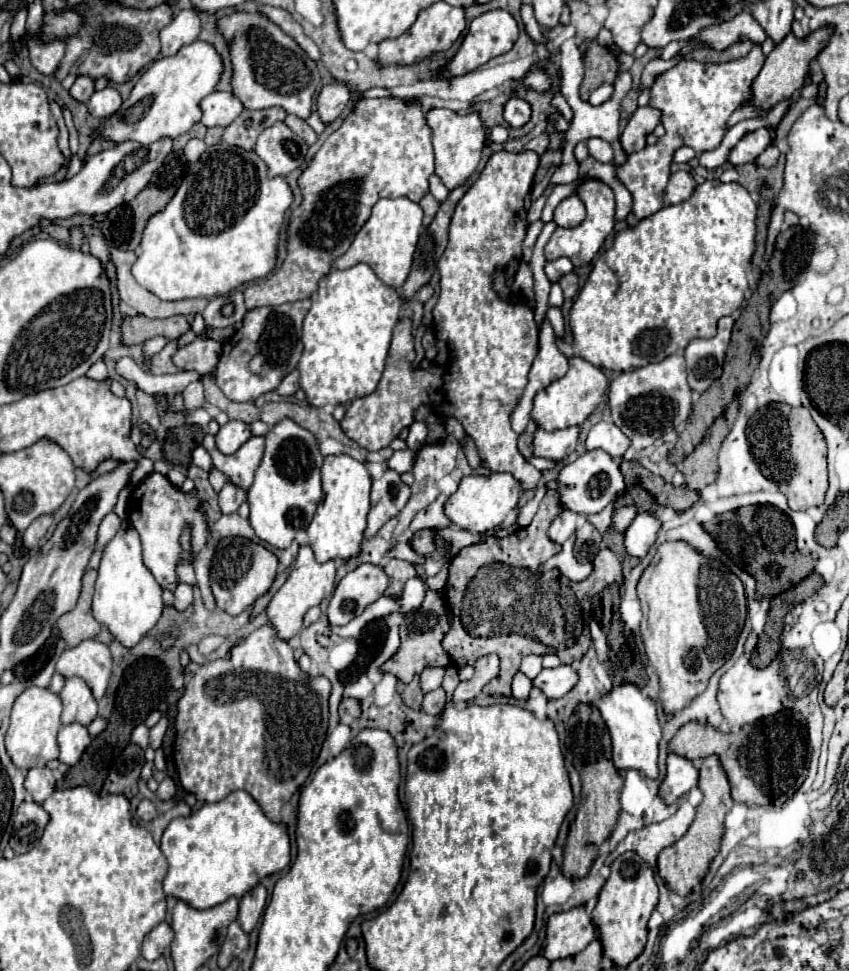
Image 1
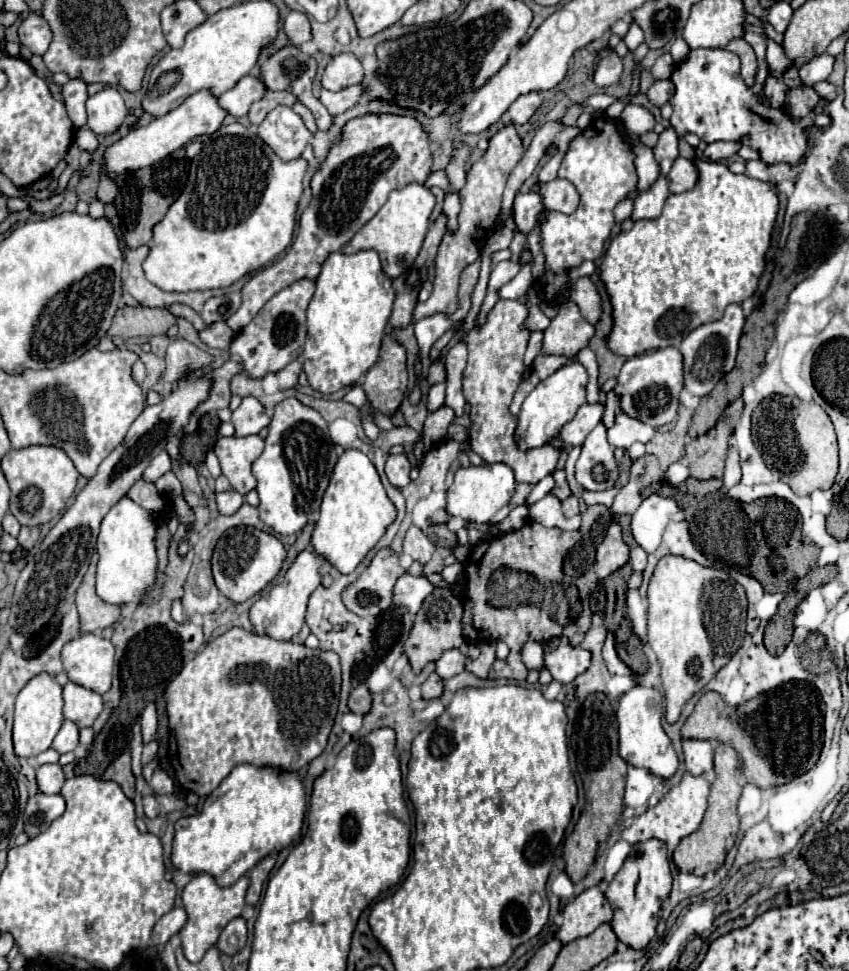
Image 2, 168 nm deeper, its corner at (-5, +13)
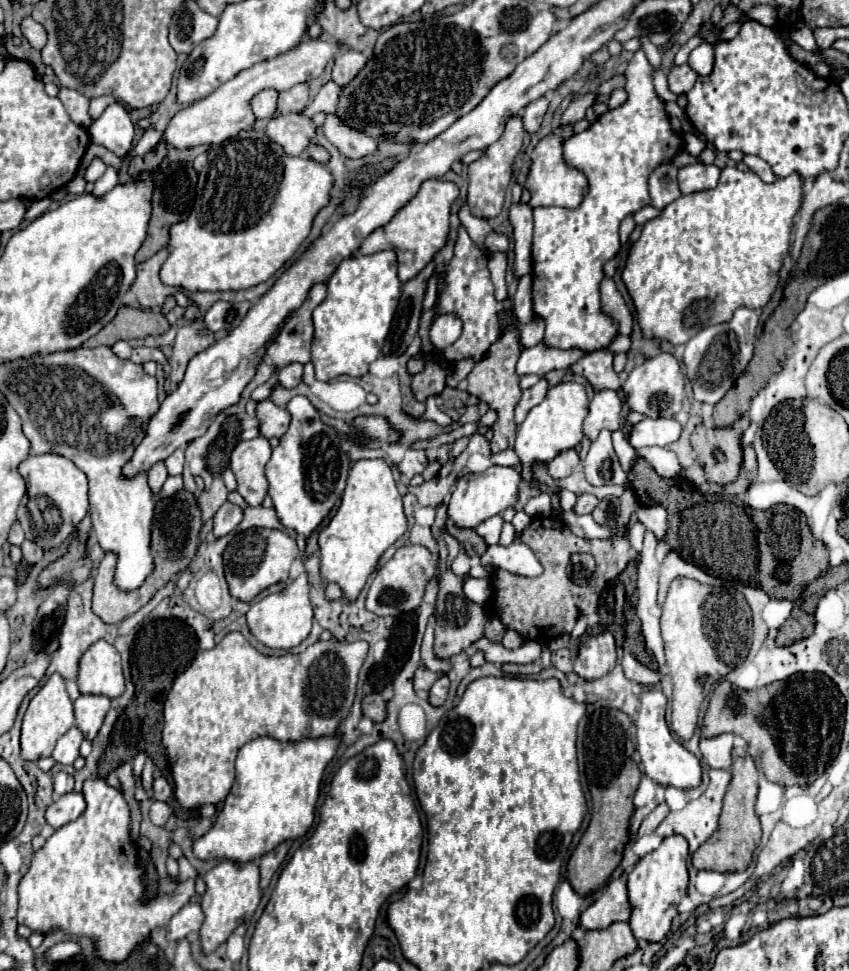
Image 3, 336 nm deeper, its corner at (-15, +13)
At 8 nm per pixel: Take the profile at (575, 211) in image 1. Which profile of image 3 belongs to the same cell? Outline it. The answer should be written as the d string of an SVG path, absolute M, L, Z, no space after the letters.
M572 126L568 128L556 128L548 138L542 138L540 144L532 152L532 166L526 180L526 188L532 194L530 208L536 206L564 206L564 208L578 208L584 200L584 194L588 192L588 180L580 170L574 170L566 166L562 158L562 142L574 134Z

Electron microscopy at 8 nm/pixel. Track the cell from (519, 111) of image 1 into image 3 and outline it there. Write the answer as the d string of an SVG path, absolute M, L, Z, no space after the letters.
M542 96L542 98L538 98L538 100L534 100L532 104L526 106L524 116L522 116L522 122L524 122L526 132L532 134L532 132L536 132L540 128L546 110L548 110L548 98L546 96Z

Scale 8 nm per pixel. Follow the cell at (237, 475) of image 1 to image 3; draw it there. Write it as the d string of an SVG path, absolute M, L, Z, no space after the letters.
M258 436L238 442L230 454L230 470L236 476L238 492L250 506L260 506L268 492L264 466L270 460L270 452L270 442Z

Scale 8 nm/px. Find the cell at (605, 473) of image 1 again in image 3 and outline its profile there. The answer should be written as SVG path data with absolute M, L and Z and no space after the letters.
M610 430L600 432L600 436L592 442L582 464L586 480L592 486L604 486L604 484L626 486L626 472L620 468L618 456L612 448Z

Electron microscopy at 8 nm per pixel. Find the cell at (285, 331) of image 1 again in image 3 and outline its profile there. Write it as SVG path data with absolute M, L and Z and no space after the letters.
M316 282L308 290L304 304L290 314L290 318L280 328L280 334L268 344L266 356L280 370L284 364L306 364L310 360L310 344L312 344L312 310L324 300L326 284Z

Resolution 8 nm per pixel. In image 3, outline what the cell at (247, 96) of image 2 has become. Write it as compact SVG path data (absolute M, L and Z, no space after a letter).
M264 90L252 98L252 112L256 118L268 118L276 112L276 90Z

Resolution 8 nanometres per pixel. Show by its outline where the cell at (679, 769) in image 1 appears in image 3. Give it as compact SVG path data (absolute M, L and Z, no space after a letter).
M720 734L716 738L700 740L702 760L708 768L730 768L730 750L732 750L734 734Z

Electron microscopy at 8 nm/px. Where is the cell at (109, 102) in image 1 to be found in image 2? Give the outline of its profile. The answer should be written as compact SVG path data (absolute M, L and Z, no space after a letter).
M110 86L90 96L86 102L86 110L88 110L88 128L100 136L114 134L128 114L120 92Z

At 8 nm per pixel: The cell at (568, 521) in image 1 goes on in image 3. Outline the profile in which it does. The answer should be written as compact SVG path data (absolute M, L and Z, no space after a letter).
M582 494L582 496L578 496L578 502L574 506L574 512L576 514L590 514L596 506L598 506L598 498L596 496Z

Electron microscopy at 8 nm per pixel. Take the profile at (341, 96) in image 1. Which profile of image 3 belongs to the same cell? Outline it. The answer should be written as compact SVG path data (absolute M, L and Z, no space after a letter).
M348 50L340 56L336 56L334 68L332 68L332 80L338 86L348 86L358 76L360 68L364 68L366 62L368 62L368 58L356 50Z

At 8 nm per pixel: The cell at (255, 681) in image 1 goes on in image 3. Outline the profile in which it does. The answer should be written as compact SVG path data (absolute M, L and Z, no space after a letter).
M230 632L212 650L202 652L190 668L174 680L164 702L162 744L166 746L170 760L176 800L184 808L224 802L234 784L238 750L256 738L270 736L280 742L300 742L306 738L332 736L352 708L358 672L366 652L366 642L342 644L338 640L318 640L302 654L286 652L282 656L266 656L258 652L242 632Z

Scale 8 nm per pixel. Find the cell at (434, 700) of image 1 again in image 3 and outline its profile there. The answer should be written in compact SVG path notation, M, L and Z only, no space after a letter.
M442 676L434 682L434 686L430 688L430 698L428 698L432 706L442 706L444 704L444 700L448 696L448 686L450 686L448 676Z

